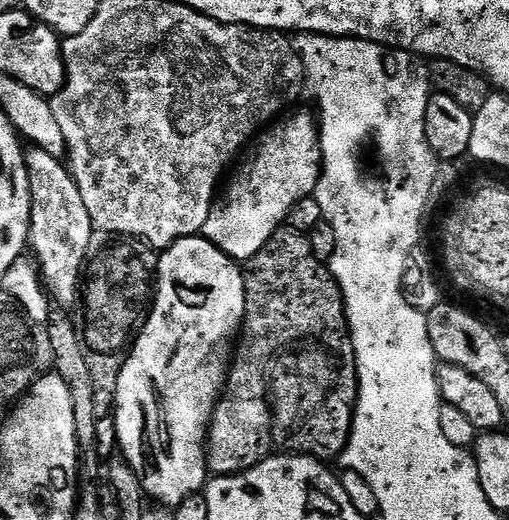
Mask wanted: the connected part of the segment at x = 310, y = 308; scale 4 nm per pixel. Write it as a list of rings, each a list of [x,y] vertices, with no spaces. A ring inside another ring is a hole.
[[[287,227],[277,229],[275,235],[247,262],[244,274],[244,290],[246,291],[246,311],[244,323],[238,338],[238,344],[231,358],[231,368],[228,370],[228,379],[224,383],[224,392],[216,403],[216,409],[212,412],[212,423],[208,427],[208,440],[206,442],[206,456],[208,470],[215,476],[232,476],[242,470],[254,467],[267,457],[276,456],[279,453],[303,453],[305,457],[317,459],[339,458],[344,452],[344,445],[348,442],[348,432],[352,429],[352,415],[356,407],[356,398],[360,384],[356,378],[356,352],[352,346],[352,338],[348,332],[348,313],[344,310],[344,296],[340,290],[340,284],[332,277],[332,270],[325,262],[314,255],[307,236],[296,233]]]

